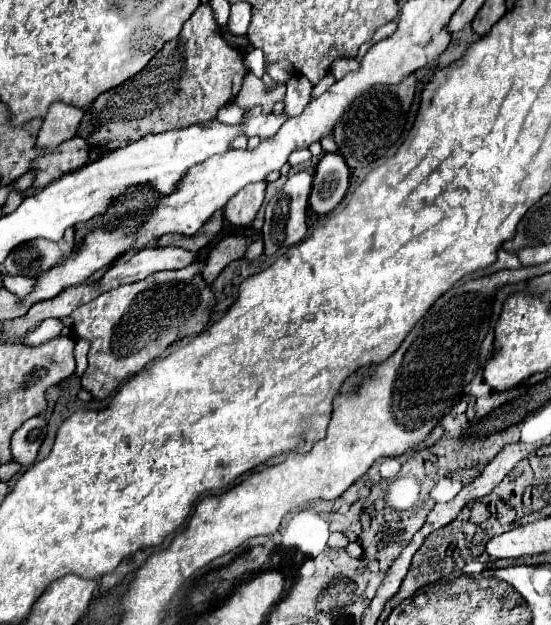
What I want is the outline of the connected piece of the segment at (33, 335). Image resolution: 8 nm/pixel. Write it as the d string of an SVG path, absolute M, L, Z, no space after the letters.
M49 318L49 320L43 320L35 330L31 330L25 338L23 338L23 344L25 346L39 346L39 344L45 344L47 340L51 340L53 336L57 336L57 332L61 332L61 322L55 320L55 318Z

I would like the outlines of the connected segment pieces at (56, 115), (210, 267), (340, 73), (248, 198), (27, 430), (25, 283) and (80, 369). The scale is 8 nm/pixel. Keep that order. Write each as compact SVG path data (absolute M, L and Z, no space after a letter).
M63 102L51 104L47 116L43 118L43 126L37 138L37 150L41 152L55 150L59 144L73 138L77 134L81 118L83 118L81 108L75 108Z
M225 236L211 250L211 254L209 254L207 262L205 262L205 268L201 272L203 278L205 278L205 282L211 284L225 266L229 266L235 260L245 258L245 252L247 252L247 242L241 236Z
M339 58L339 60L335 60L333 66L331 66L331 74L333 74L337 80L341 80L347 72L353 72L353 70L357 70L357 68L359 68L359 60L357 60L357 58Z
M267 182L249 184L249 188L243 188L241 192L237 192L237 196L233 196L233 200L225 206L225 218L233 226L239 226L239 228L251 226L257 210L263 204L265 186L267 186Z
M33 416L19 430L15 430L11 438L11 454L13 460L21 466L31 466L35 462L37 450L47 434L47 424L41 416Z
M3 276L3 284L19 300L25 300L33 292L33 288L35 288L35 280L23 278L23 276Z
M77 340L77 344L75 344L75 364L77 364L75 374L77 376L81 376L87 368L87 350L89 350L89 342L87 340Z

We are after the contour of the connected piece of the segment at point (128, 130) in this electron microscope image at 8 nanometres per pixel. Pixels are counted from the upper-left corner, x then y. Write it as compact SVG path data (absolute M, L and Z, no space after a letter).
M201 4L179 34L179 50L177 38L167 42L139 74L113 90L107 90L93 102L91 112L95 114L97 130L89 144L101 144L115 150L141 140L147 134L187 128L193 124L203 126L215 120L217 112L237 96L245 74L243 58L221 38L211 6Z

